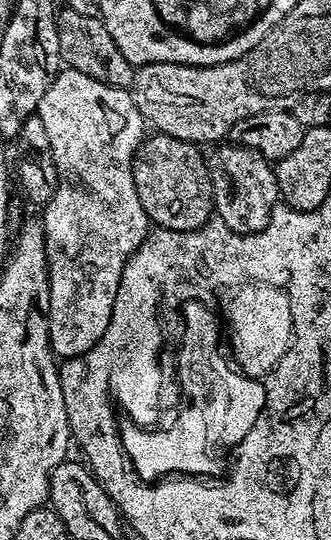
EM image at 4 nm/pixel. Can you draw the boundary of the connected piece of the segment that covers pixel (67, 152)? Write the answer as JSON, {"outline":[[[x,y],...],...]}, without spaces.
{"outline":[[[65,67],[53,78],[51,87],[39,99],[36,120],[40,121],[43,131],[47,135],[47,143],[51,147],[51,155],[55,159],[55,171],[57,172],[57,186],[55,195],[43,207],[43,224],[45,227],[45,258],[49,264],[49,348],[61,359],[80,359],[105,337],[107,327],[113,320],[113,308],[115,307],[115,295],[119,291],[119,283],[123,275],[123,267],[129,262],[130,255],[135,252],[145,241],[146,233],[150,232],[151,222],[149,216],[143,211],[139,203],[139,195],[135,191],[135,179],[133,178],[133,156],[137,146],[141,144],[147,133],[147,122],[133,102],[132,92],[125,89],[117,89],[114,85],[108,85],[106,81],[91,79],[83,75],[81,71]]]}

